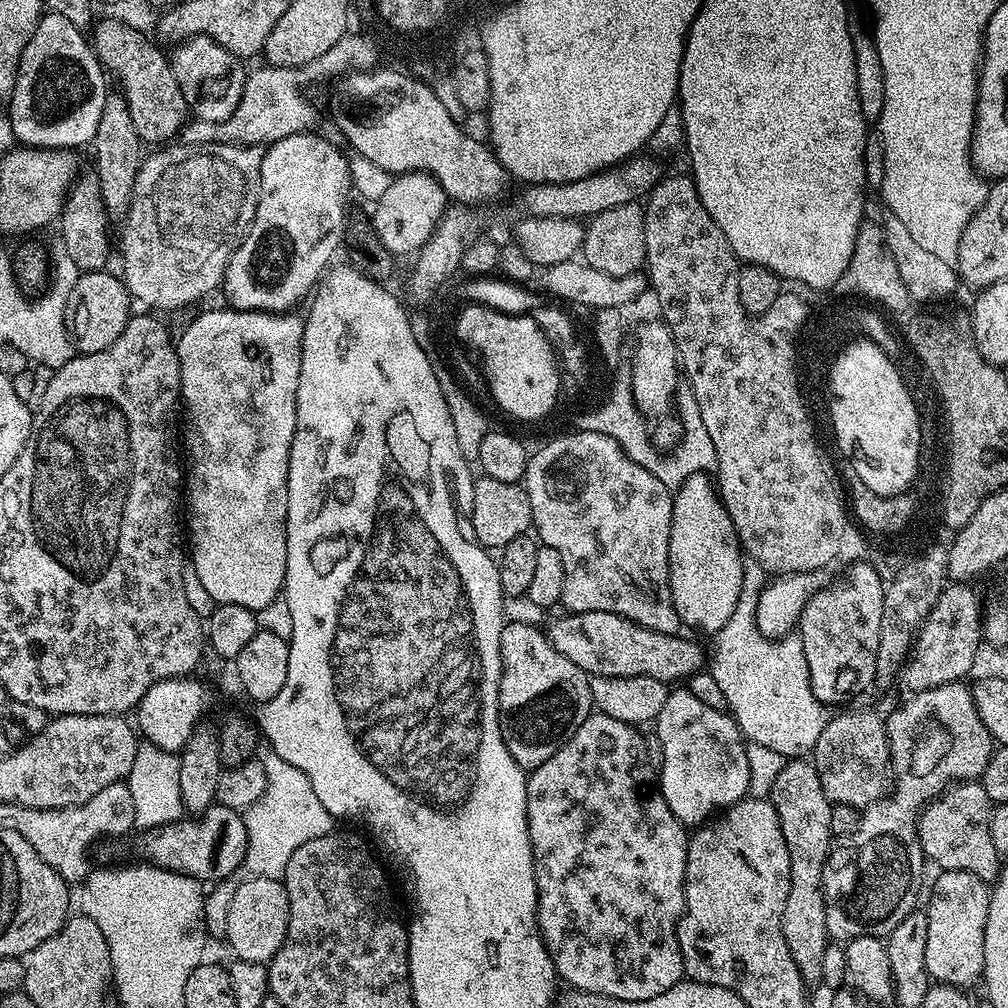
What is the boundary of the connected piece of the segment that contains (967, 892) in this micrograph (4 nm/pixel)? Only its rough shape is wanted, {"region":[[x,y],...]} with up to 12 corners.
{"region":[[941,871],[928,900],[926,970],[967,989],[984,975],[990,888]]}

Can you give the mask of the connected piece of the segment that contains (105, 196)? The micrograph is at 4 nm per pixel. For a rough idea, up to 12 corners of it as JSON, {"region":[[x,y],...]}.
{"region":[[109,91],[90,145],[109,221],[128,214],[142,141]]}

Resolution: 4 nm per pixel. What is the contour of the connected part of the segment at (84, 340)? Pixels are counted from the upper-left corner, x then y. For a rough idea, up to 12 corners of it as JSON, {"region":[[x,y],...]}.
{"region":[[86,272],[68,295],[77,353],[106,350],[133,315],[123,279]]}

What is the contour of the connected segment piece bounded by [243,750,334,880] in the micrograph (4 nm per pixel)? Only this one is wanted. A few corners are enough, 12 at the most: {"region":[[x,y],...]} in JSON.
{"region":[[268,750],[243,813],[243,871],[280,880],[298,846],[333,831],[310,778]]}

